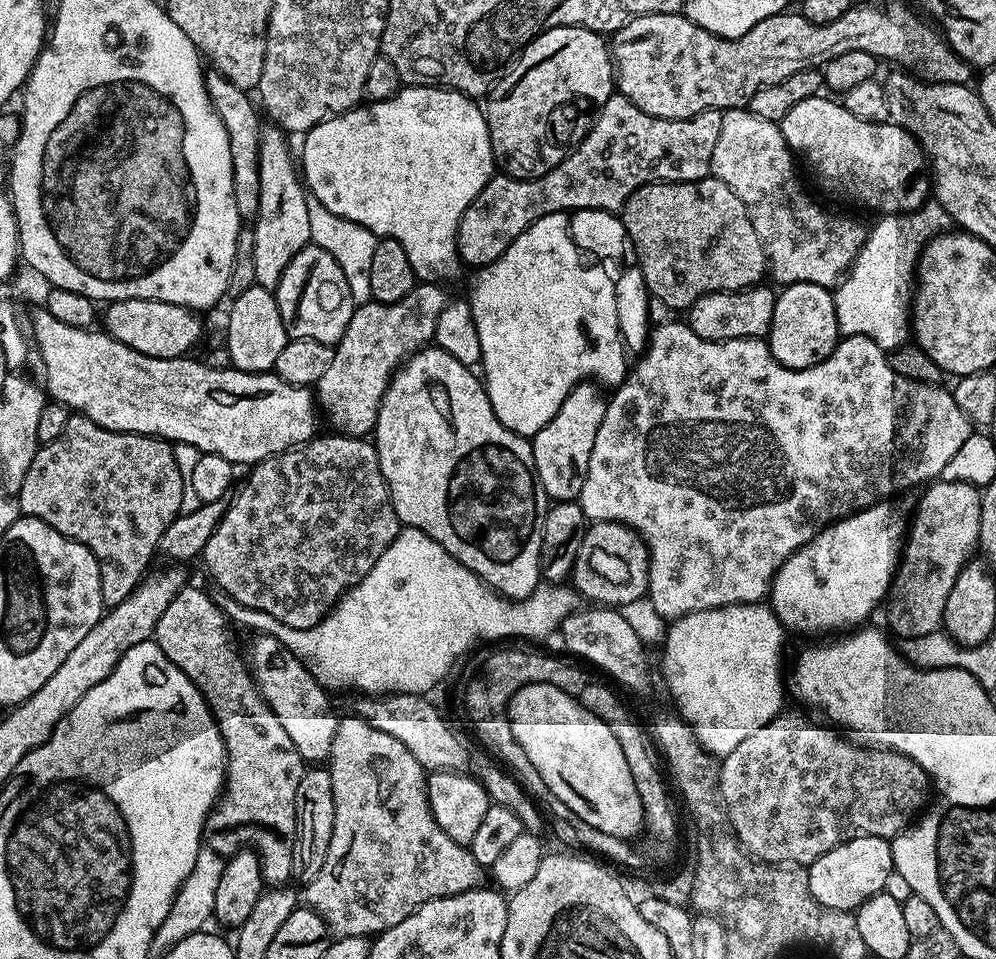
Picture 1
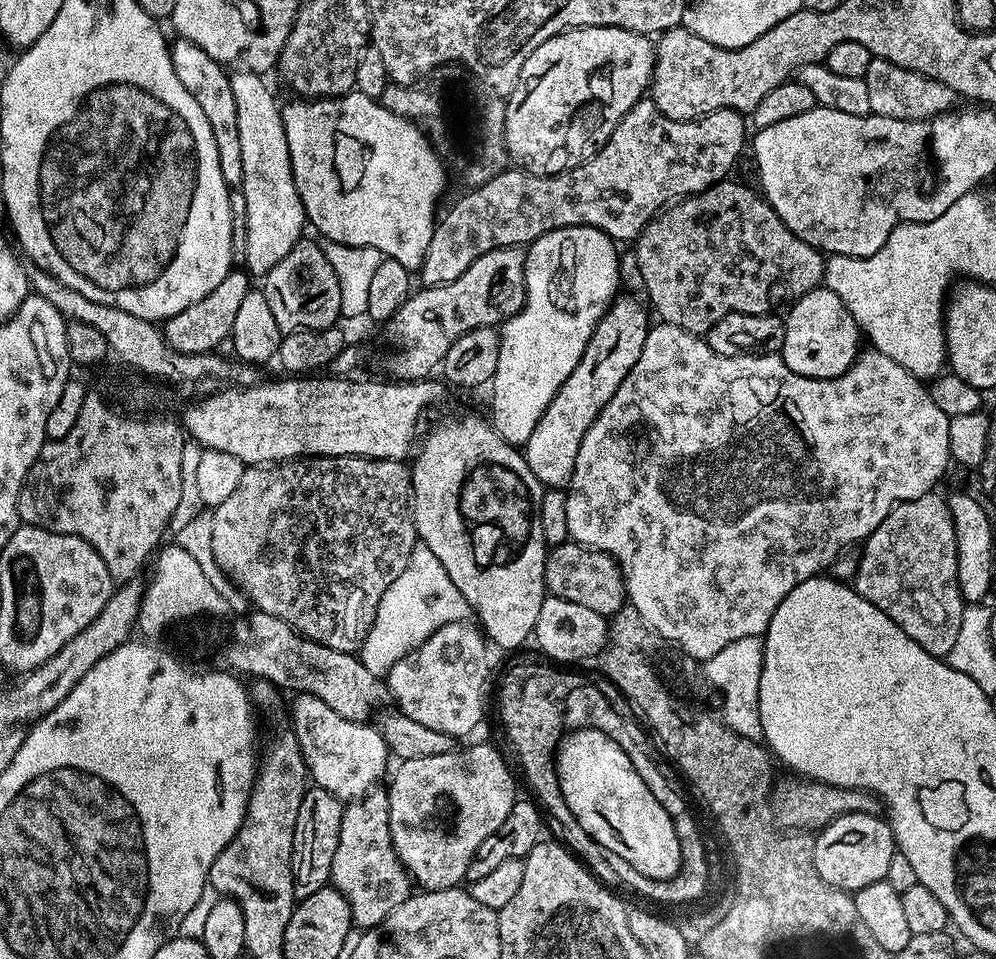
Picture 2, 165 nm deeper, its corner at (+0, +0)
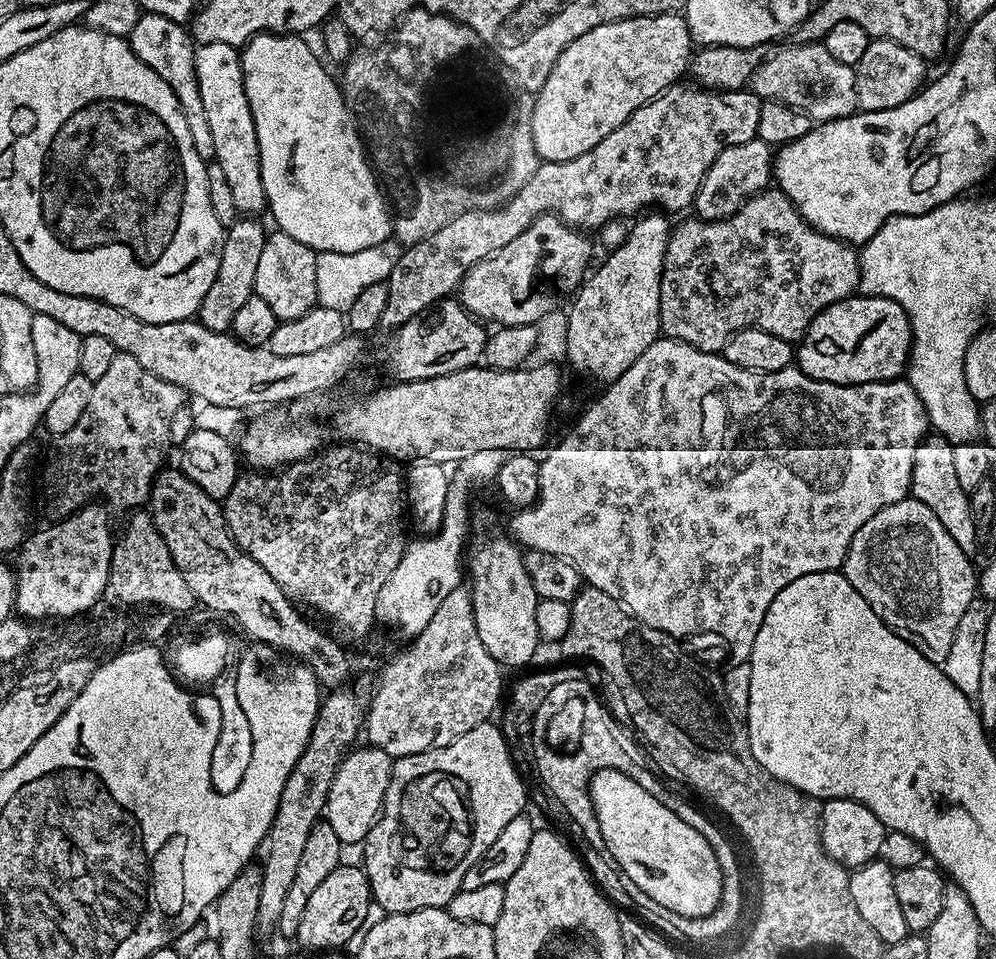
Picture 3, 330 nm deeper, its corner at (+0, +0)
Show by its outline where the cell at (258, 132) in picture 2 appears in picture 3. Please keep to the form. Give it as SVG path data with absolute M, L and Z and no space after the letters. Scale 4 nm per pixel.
M226 42L199 45L196 50L196 77L198 90L202 94L202 108L206 110L210 134L214 137L215 163L222 166L222 174L226 174L226 182L230 182L237 213L263 213L267 209L268 199L262 184L258 134L244 89L240 52Z

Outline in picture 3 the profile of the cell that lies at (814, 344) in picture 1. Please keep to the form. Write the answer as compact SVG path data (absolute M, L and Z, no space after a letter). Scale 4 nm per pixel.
M853 294L826 306L826 310L816 315L798 341L794 360L800 371L805 372L812 380L821 380L831 384L865 384L901 379L908 367L908 354L911 349L910 322L902 306L898 306L898 302L881 296Z

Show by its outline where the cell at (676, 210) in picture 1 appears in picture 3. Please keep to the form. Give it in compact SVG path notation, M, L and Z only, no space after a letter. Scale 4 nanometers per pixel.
M779 190L747 197L744 205L725 220L691 219L669 231L664 269L660 271L660 330L669 340L720 354L735 332L757 328L796 342L826 306L857 291L860 283L857 249L810 227Z

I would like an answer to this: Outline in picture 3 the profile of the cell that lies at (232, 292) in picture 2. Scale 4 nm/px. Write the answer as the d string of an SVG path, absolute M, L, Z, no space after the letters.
M237 218L234 226L225 231L218 274L214 278L214 286L206 290L206 298L202 298L198 313L200 324L215 332L228 332L238 310L246 303L246 298L255 293L258 262L262 259L262 246L266 235L266 228L256 220L259 219Z

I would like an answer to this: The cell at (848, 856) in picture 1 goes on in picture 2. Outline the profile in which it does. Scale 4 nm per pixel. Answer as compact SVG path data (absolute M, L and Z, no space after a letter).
M846 813L819 829L814 840L814 866L822 882L855 894L884 879L886 869L890 867L890 858L897 851L887 819L870 813Z

